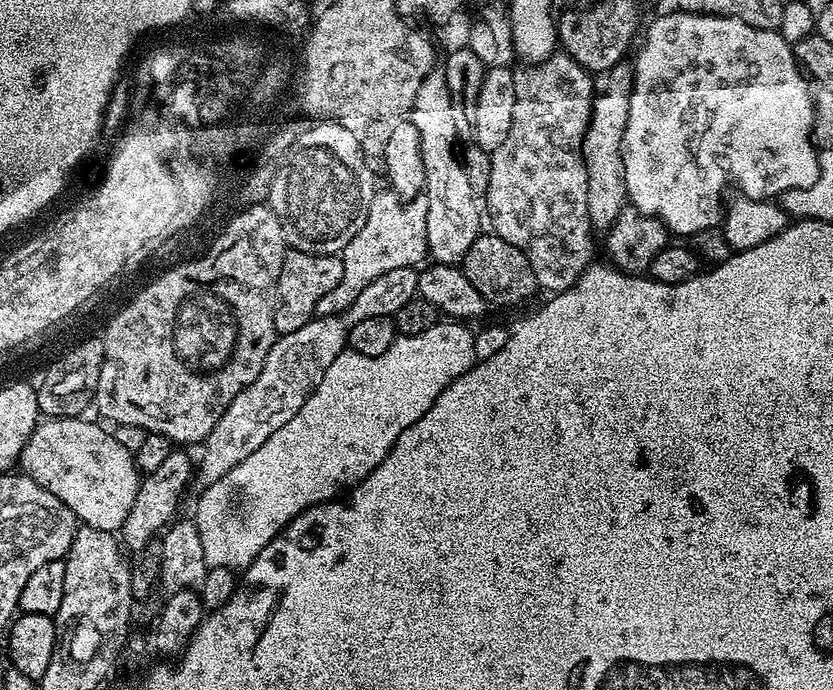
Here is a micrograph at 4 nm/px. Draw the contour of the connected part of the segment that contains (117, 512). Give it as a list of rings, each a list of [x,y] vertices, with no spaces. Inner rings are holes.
[[[88,418],[41,419],[20,452],[18,468],[23,475],[30,476],[34,482],[38,482],[38,486],[50,490],[54,498],[61,500],[76,515],[77,521],[83,527],[116,534],[126,522],[126,514],[130,514],[130,506],[134,506],[142,473],[136,466],[133,453],[118,446],[111,431],[107,427],[104,429],[103,423],[100,424],[91,424]]]

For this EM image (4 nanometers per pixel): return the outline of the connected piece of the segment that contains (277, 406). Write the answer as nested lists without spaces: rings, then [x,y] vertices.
[[[416,268],[390,270],[386,274],[374,278],[374,282],[362,286],[362,294],[358,294],[358,298],[354,298],[351,306],[345,312],[341,312],[339,316],[313,318],[310,322],[306,322],[306,326],[302,326],[290,334],[277,335],[270,354],[266,354],[266,362],[262,362],[262,371],[258,373],[258,378],[254,378],[254,382],[250,382],[250,386],[243,388],[234,398],[234,402],[230,402],[230,406],[226,406],[226,414],[222,414],[222,418],[218,418],[214,430],[210,430],[210,434],[202,441],[204,453],[201,454],[200,460],[198,456],[198,467],[194,472],[195,487],[198,486],[197,489],[200,490],[209,488],[214,482],[218,482],[218,478],[230,474],[230,470],[234,470],[234,466],[238,466],[238,462],[242,462],[242,458],[250,458],[250,454],[254,454],[254,450],[258,450],[258,446],[262,446],[262,442],[266,442],[266,438],[270,438],[270,434],[274,434],[274,430],[286,426],[286,422],[290,422],[290,418],[294,418],[294,414],[298,414],[298,410],[302,410],[302,402],[306,402],[308,395],[318,386],[322,374],[326,374],[326,366],[330,366],[330,362],[334,362],[338,353],[345,351],[348,332],[354,326],[354,322],[362,322],[362,318],[374,318],[375,316],[395,317],[396,312],[402,310],[402,306],[406,306],[406,302],[417,299],[417,286],[418,272]]]

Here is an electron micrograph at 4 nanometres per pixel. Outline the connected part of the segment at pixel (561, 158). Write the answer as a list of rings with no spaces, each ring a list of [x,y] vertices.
[[[557,50],[552,55],[547,56],[541,64],[517,67],[513,74],[514,78],[514,116],[510,127],[510,134],[506,137],[506,142],[502,146],[490,153],[492,165],[490,166],[490,186],[482,194],[482,204],[486,209],[486,220],[492,223],[491,231],[497,236],[501,236],[510,246],[518,246],[522,254],[530,262],[530,270],[534,270],[534,278],[541,289],[545,288],[545,293],[555,294],[574,286],[578,278],[588,269],[588,265],[593,263],[592,256],[592,235],[594,229],[591,221],[588,220],[588,207],[586,206],[586,166],[584,165],[584,155],[581,152],[581,144],[584,141],[584,132],[588,128],[588,123],[592,117],[592,98],[594,95],[593,77],[574,58],[570,58],[568,53]]]

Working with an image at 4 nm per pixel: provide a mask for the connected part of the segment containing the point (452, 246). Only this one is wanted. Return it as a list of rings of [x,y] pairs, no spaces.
[[[433,70],[429,72],[428,76],[423,82],[418,86],[418,94],[414,94],[414,102],[412,103],[412,110],[410,113],[410,119],[418,130],[420,135],[420,149],[422,150],[422,162],[426,166],[426,182],[424,183],[423,195],[428,197],[428,209],[426,210],[426,242],[428,243],[429,257],[439,264],[455,264],[461,263],[463,258],[470,246],[474,246],[476,237],[481,235],[482,228],[480,228],[480,220],[482,224],[482,208],[478,203],[477,193],[470,190],[470,181],[466,179],[466,170],[464,169],[461,157],[458,155],[458,148],[456,152],[456,144],[458,145],[458,137],[456,131],[454,130],[454,113],[451,112],[450,107],[450,92],[446,86],[446,78],[444,77],[443,71]]]

